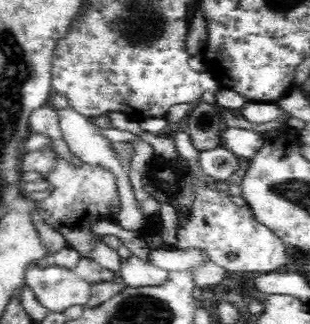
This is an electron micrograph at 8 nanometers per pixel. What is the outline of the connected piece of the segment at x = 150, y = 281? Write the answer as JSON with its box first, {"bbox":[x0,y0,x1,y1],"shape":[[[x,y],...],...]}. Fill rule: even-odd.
{"bbox":[119,254,169,287],"shape":[[[132,254],[121,263],[119,273],[125,285],[137,287],[139,285],[163,285],[169,281],[169,272],[161,269],[151,262],[145,262]]]}

